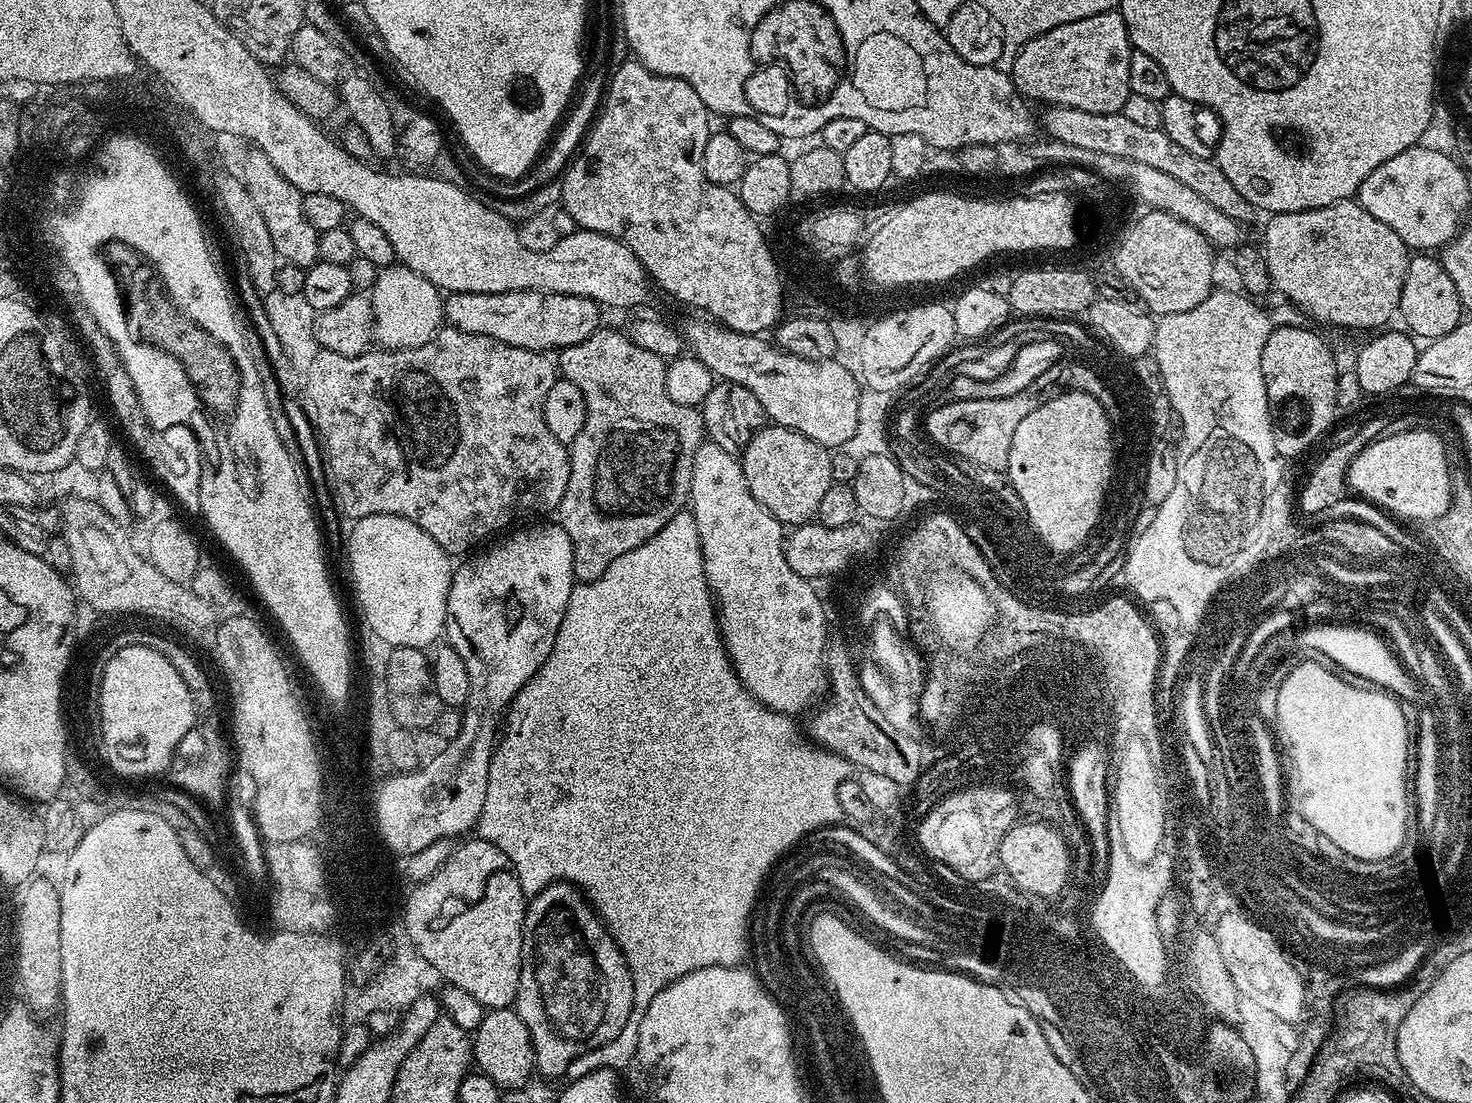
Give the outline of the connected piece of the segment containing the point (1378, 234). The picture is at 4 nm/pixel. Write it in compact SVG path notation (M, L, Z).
M1344 200L1340 204L1322 206L1314 210L1277 212L1269 220L1272 221L1264 228L1264 244L1262 243L1264 260L1268 264L1272 288L1275 291L1280 291L1290 303L1297 304L1302 311L1309 312L1310 315L1317 316L1322 323L1333 324L1336 328L1376 328L1372 330L1380 330L1387 325L1384 323L1391 316L1395 317L1397 315L1402 298L1402 282L1406 278L1406 270L1410 259L1410 250L1404 245L1402 238L1398 238L1398 234L1394 234L1394 230L1390 230L1390 226L1386 226L1386 222L1378 222L1378 218L1374 218L1374 214L1370 214L1360 203L1352 200Z

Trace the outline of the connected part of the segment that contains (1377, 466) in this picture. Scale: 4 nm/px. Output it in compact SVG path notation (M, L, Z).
M1425 428L1415 432L1398 431L1393 436L1381 435L1354 458L1348 471L1351 491L1369 504L1408 520L1423 522L1446 514L1452 501L1452 483L1448 473L1443 444L1435 433Z

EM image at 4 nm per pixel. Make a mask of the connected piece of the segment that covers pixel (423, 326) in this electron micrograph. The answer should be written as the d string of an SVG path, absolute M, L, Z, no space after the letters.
M399 262L379 269L370 299L372 335L375 343L384 350L422 346L435 338L446 320L446 304L441 289L422 278L422 274L414 274L414 270Z

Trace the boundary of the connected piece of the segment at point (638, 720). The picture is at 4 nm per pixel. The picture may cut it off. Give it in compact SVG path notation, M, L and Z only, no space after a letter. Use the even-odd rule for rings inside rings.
M682 510L674 514L674 518L670 518L670 522L654 534L654 538L622 554L622 558L614 558L614 562L606 566L597 580L580 582L573 587L562 626L558 626L558 638L554 638L554 650L550 650L550 658L546 658L534 678L518 690L507 710L502 735L492 752L486 802L482 806L478 825L479 839L498 846L498 850L510 858L525 897L534 897L546 886L557 882L575 884L588 897L628 963L634 982L630 1018L626 1018L626 1026L622 1026L613 1040L594 1050L586 1050L586 1054L574 1058L574 1062L566 1066L564 1076L569 1081L586 1078L586 1074L603 1068L627 1069L638 1046L638 1026L642 1022L642 1014L654 1000L654 994L668 984L694 970L710 966L741 967L747 961L744 959L750 956L750 921L762 892L757 881L761 880L764 868L768 867L769 861L779 861L783 852L791 853L795 844L811 837L823 826L841 823L838 786L853 775L854 765L846 758L820 747L805 733L804 737L792 720L795 719L791 715L775 712L758 702L758 698L746 690L732 668L732 660L724 649L724 638L720 635L716 602L706 582L698 522L691 511Z

